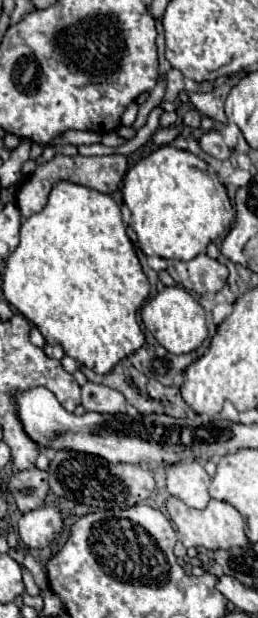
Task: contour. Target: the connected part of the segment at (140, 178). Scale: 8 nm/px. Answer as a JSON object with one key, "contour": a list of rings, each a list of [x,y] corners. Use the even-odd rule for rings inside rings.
{"contour":[[[162,146],[148,158],[132,166],[124,178],[122,194],[124,204],[132,212],[130,228],[138,236],[140,250],[148,256],[192,260],[194,256],[206,252],[206,246],[214,242],[218,236],[222,236],[230,228],[230,222],[235,217],[235,209],[228,198],[226,188],[220,184],[218,176],[210,170],[210,166],[192,152],[178,150],[174,146]]]}

